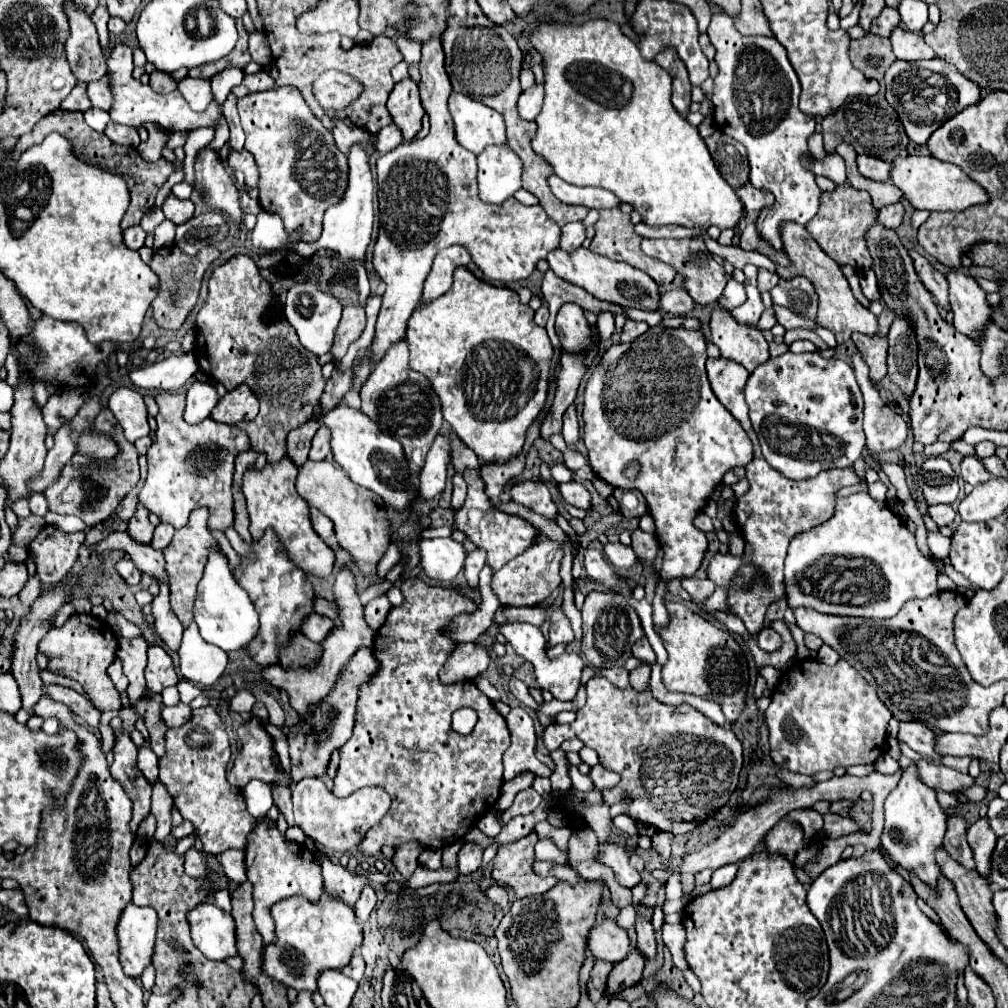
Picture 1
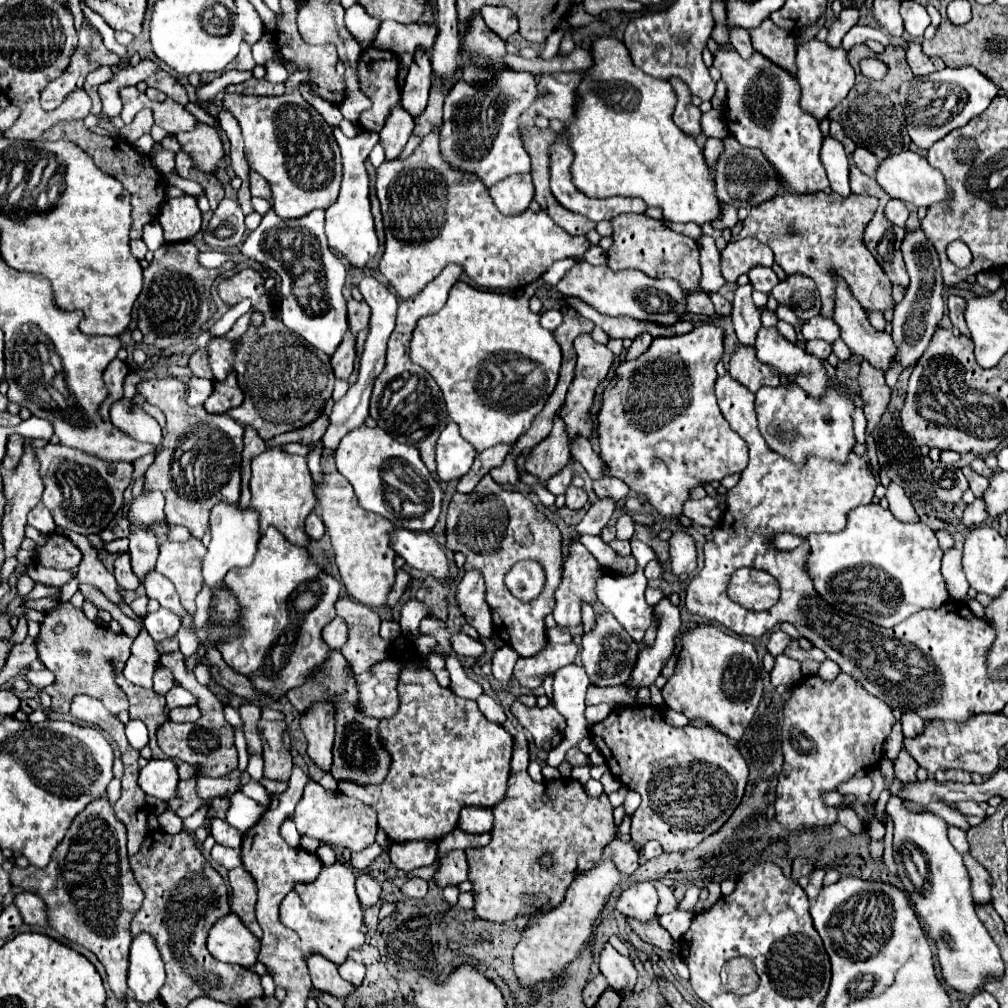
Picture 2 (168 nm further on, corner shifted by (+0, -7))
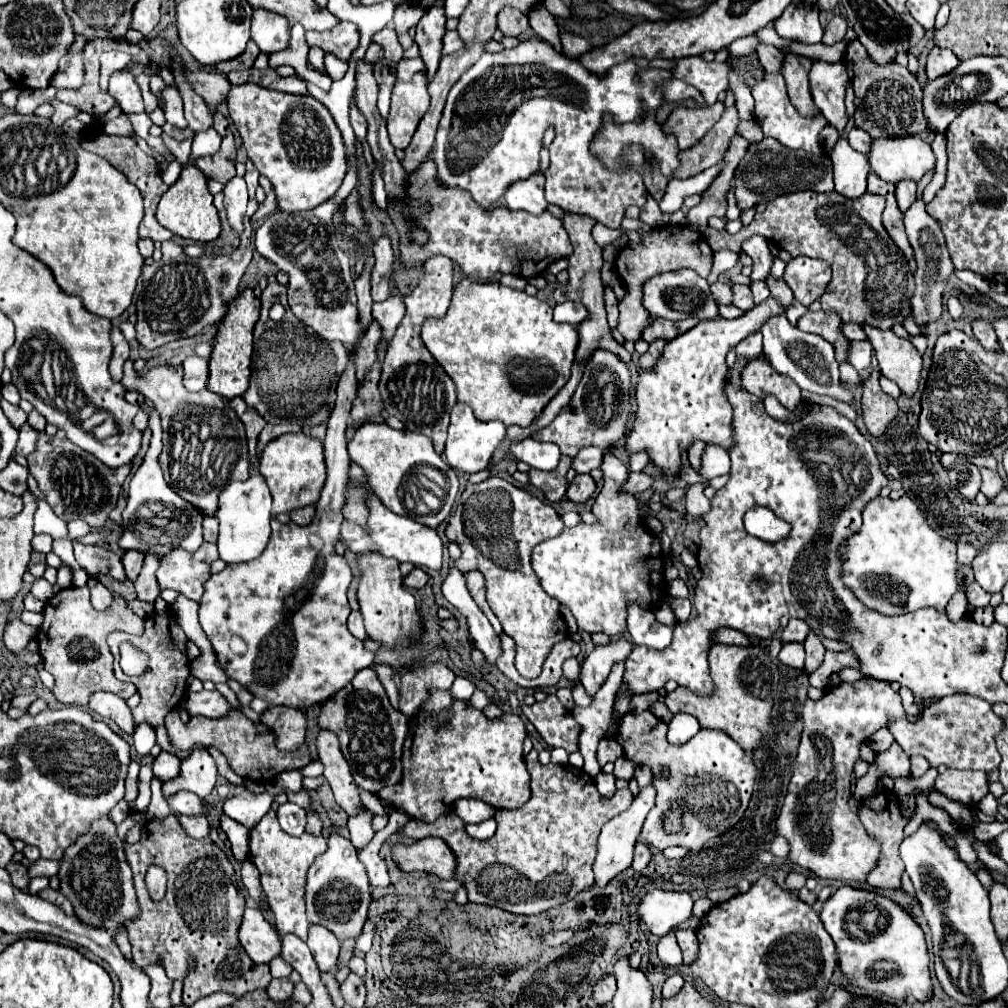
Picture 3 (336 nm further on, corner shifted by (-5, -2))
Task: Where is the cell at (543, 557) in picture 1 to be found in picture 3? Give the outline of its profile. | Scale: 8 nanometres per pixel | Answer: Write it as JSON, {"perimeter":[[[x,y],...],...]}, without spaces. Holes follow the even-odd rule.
{"perimeter":[[[631,473],[627,477],[627,481],[621,485],[621,493],[629,493],[629,495],[637,495],[645,489],[649,489],[651,485],[651,477],[645,473]]]}

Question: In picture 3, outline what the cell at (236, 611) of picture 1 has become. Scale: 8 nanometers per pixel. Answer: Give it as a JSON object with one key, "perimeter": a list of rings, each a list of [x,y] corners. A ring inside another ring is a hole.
{"perimeter":[[[255,473],[247,481],[229,483],[219,495],[219,559],[225,563],[241,563],[257,559],[267,547],[271,535],[271,493],[265,479]]]}

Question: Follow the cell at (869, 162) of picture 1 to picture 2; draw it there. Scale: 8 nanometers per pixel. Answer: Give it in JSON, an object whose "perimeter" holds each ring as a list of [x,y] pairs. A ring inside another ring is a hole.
{"perimeter":[[[858,146],[852,154],[852,162],[868,176],[874,176],[876,174],[876,164],[880,164],[880,160],[868,150],[868,148],[862,148]]]}

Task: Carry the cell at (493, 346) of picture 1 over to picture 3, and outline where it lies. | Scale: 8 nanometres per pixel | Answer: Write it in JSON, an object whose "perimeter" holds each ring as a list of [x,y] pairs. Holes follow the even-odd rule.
{"perimeter":[[[463,279],[455,285],[453,301],[445,317],[427,319],[423,323],[421,339],[435,361],[453,379],[457,387],[457,401],[469,405],[477,419],[501,421],[507,427],[529,427],[529,423],[545,409],[545,405],[567,383],[579,343],[577,327],[555,323],[553,309],[545,301],[501,283],[475,283],[469,279]]]}

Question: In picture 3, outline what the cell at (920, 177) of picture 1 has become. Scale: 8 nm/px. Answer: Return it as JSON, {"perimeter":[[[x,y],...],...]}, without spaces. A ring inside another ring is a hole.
{"perimeter":[[[919,137],[875,139],[867,157],[871,171],[889,183],[899,183],[901,179],[913,179],[919,183],[937,163],[931,145]]]}

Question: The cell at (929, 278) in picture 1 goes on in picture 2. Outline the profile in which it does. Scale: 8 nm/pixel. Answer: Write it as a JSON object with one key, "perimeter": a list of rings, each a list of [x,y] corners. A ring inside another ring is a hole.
{"perimeter":[[[950,296],[950,298],[948,298],[948,308],[950,308],[950,320],[952,320],[952,324],[954,324],[964,336],[970,336],[970,330],[968,330],[966,320],[964,320],[966,300],[960,298],[960,296]]]}

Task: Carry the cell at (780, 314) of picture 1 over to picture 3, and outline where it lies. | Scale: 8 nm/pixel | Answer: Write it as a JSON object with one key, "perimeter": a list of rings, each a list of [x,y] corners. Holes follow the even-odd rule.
{"perimeter":[[[843,323],[841,325],[841,333],[847,339],[865,339],[865,333],[863,333],[863,329],[861,329],[859,323]]]}

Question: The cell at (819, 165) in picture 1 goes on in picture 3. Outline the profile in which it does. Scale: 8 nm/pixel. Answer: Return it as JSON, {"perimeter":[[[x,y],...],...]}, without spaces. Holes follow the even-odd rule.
{"perimeter":[[[851,117],[845,127],[845,135],[839,137],[839,141],[829,153],[833,161],[833,173],[835,173],[835,191],[849,199],[857,199],[865,193],[867,173],[869,173],[867,155],[857,153],[847,141],[847,135],[853,126],[854,119]]]}

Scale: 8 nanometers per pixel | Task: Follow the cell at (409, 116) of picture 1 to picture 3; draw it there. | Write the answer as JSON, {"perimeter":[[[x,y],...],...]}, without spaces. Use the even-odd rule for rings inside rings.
{"perimeter":[[[437,1],[437,5],[433,9],[429,9],[419,25],[417,25],[417,35],[415,35],[415,43],[419,45],[419,57],[425,63],[425,75],[431,79],[437,73],[439,61],[441,61],[441,49],[443,49],[443,35],[445,35],[445,13],[441,7],[441,1]]]}

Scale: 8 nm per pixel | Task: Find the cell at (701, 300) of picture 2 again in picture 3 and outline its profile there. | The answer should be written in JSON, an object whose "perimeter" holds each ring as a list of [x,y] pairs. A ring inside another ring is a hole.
{"perimeter":[[[713,283],[711,285],[711,295],[717,299],[719,305],[729,305],[731,303],[731,287],[725,283]]]}

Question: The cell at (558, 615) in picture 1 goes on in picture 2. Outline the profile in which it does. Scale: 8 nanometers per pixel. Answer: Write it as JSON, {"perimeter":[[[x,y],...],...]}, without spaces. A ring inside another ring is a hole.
{"perimeter":[[[548,644],[544,648],[544,678],[554,674],[566,664],[572,664],[578,654],[576,644]]]}

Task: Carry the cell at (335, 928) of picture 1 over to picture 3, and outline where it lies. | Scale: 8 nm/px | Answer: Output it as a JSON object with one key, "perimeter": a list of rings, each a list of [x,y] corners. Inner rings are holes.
{"perimeter":[[[331,833],[327,841],[327,851],[315,859],[307,873],[305,913],[309,923],[327,927],[339,941],[357,939],[363,931],[369,903],[369,879],[363,863],[357,859],[357,849],[351,845],[349,839]]]}

